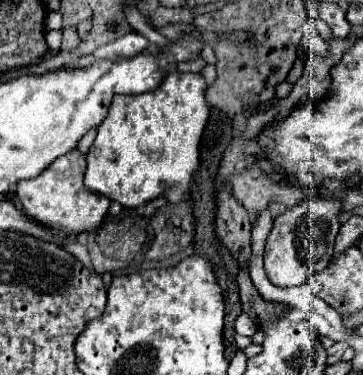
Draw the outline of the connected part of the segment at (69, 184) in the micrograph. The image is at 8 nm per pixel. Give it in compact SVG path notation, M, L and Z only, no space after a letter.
M73 150L63 158L57 158L37 178L19 182L17 198L23 204L27 216L65 236L77 236L81 232L97 232L103 224L103 218L107 216L111 200L87 190L83 186L83 172L85 172L85 156L81 156L79 150Z

